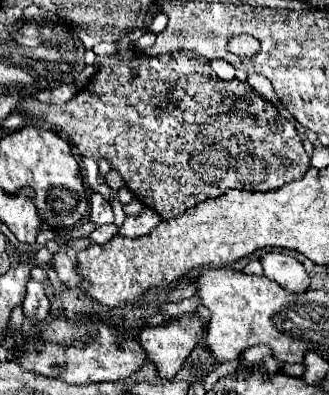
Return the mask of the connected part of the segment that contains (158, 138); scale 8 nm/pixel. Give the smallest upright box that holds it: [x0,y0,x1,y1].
[20,50,310,220]

